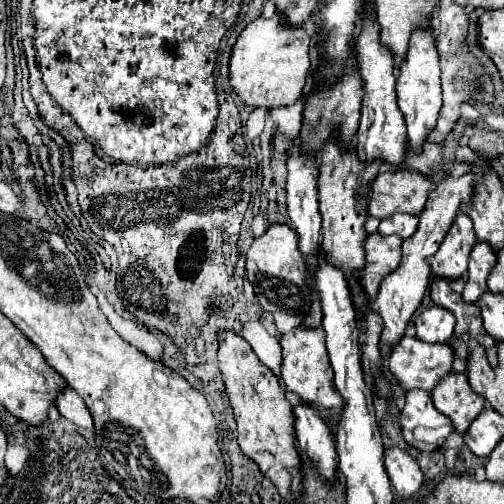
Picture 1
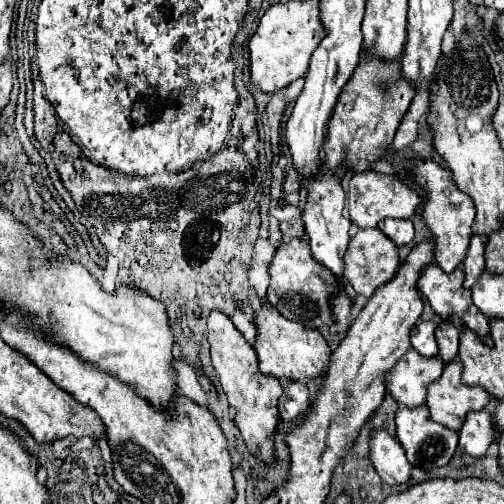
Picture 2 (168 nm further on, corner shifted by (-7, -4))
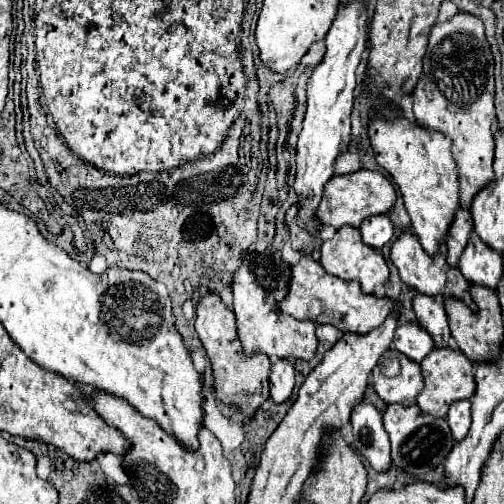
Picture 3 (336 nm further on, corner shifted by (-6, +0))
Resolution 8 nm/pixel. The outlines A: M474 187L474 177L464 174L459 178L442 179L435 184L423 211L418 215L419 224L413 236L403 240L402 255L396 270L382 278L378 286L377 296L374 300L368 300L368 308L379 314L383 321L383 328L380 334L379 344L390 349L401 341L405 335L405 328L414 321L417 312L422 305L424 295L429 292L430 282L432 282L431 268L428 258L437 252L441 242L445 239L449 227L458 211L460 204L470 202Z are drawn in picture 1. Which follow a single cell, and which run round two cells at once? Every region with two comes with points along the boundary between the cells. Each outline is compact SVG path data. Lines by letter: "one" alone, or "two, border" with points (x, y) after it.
A: one

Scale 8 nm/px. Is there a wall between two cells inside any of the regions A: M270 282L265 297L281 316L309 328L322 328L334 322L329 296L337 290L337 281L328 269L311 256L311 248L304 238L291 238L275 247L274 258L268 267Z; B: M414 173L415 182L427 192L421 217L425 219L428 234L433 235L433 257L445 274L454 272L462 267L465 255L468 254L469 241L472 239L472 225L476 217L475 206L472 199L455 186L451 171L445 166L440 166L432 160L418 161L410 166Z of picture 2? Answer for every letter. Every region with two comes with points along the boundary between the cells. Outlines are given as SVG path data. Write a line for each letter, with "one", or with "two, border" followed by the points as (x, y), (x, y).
A: one
B: one

